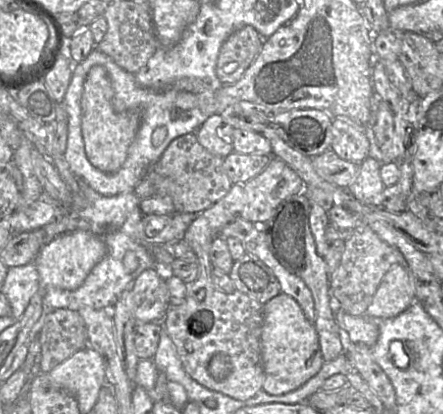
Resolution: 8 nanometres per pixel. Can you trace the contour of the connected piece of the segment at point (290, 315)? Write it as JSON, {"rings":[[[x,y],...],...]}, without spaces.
{"rings":[[[280,293],[264,304],[260,356],[264,370],[262,390],[270,395],[281,395],[299,388],[325,363],[313,324],[290,295]]]}

